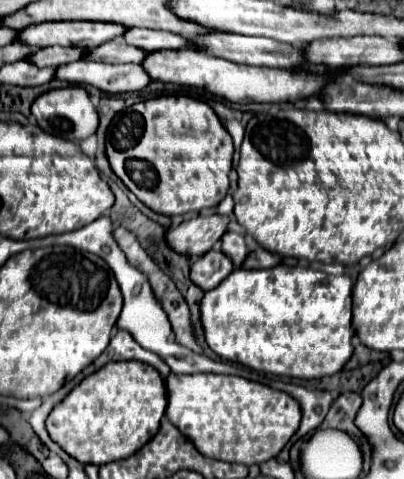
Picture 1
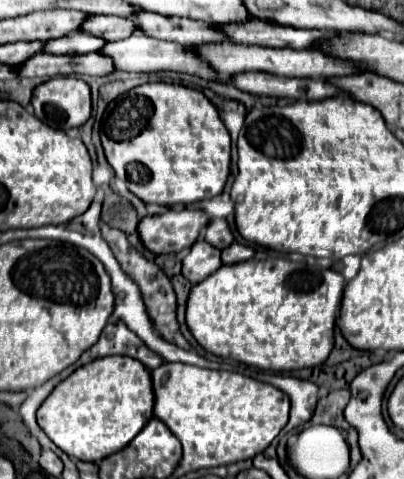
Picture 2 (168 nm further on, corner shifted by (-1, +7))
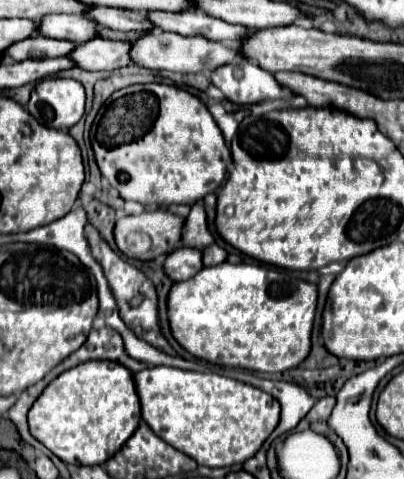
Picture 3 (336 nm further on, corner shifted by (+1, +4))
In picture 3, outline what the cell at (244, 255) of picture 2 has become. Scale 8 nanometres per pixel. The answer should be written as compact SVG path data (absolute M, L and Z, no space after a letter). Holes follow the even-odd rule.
M212 245L212 247L206 247L202 251L202 263L204 265L216 265L216 263L222 263L226 259L226 251L218 245Z

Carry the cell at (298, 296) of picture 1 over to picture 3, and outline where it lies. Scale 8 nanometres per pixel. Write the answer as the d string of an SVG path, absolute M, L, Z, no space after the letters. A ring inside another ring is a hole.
M223 262L204 267L192 279L172 285L168 293L168 321L172 337L198 359L258 373L280 373L298 367L310 351L316 297L316 285L290 277L280 267Z

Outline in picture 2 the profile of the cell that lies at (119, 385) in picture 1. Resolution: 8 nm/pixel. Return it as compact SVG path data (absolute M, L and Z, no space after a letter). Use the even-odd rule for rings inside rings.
M128 356L98 358L62 380L38 408L38 424L68 456L100 462L126 448L154 416L154 390L150 372Z

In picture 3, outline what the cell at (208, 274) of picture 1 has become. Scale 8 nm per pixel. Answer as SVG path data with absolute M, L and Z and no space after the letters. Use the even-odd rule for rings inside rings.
M176 247L176 251L164 259L164 273L172 281L186 281L194 277L202 267L202 253L190 247Z

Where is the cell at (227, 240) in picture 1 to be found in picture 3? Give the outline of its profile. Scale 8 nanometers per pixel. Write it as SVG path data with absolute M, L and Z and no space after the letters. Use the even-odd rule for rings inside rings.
M194 203L190 207L190 213L186 217L184 223L184 245L192 247L192 249L206 249L208 245L214 243L214 237L208 231L208 223L206 223L206 211L200 203Z

